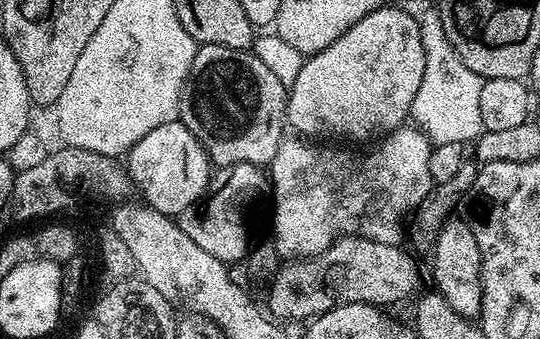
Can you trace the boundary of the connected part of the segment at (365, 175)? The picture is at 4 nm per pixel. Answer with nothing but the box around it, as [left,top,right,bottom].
[267,126,434,258]

